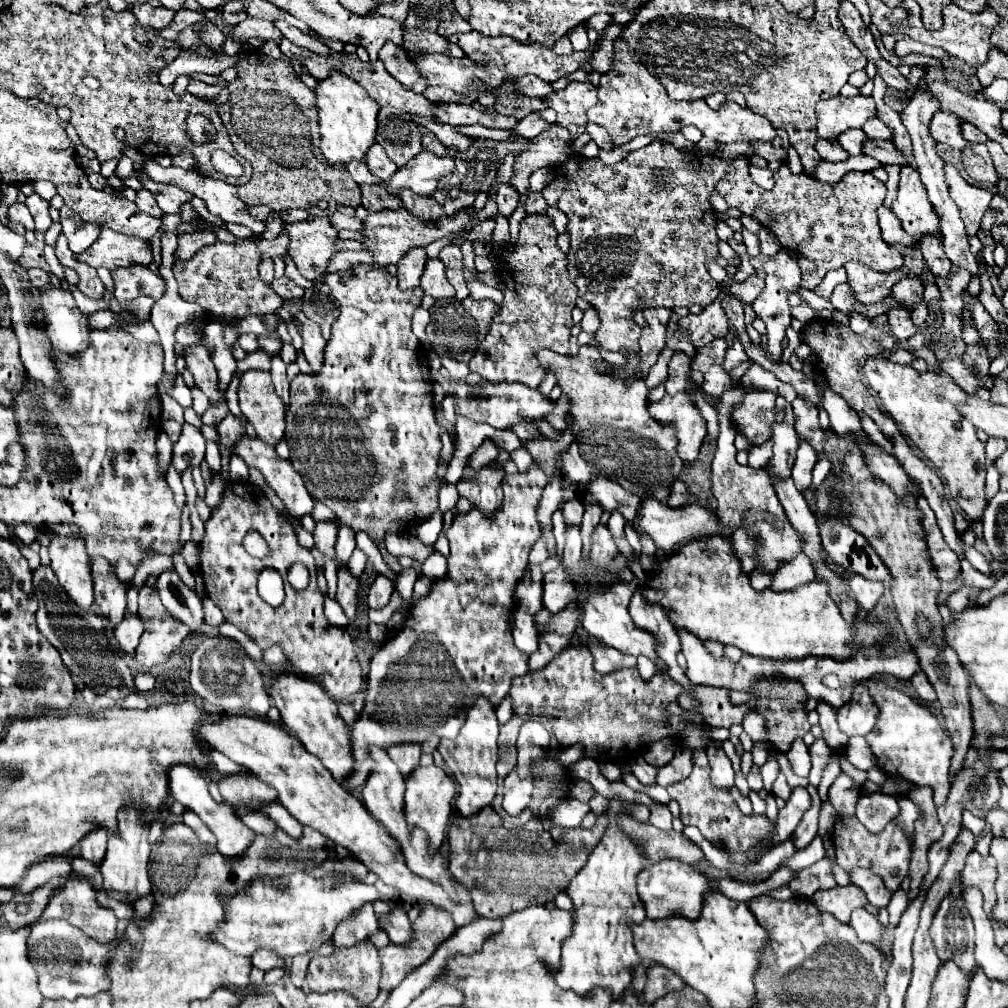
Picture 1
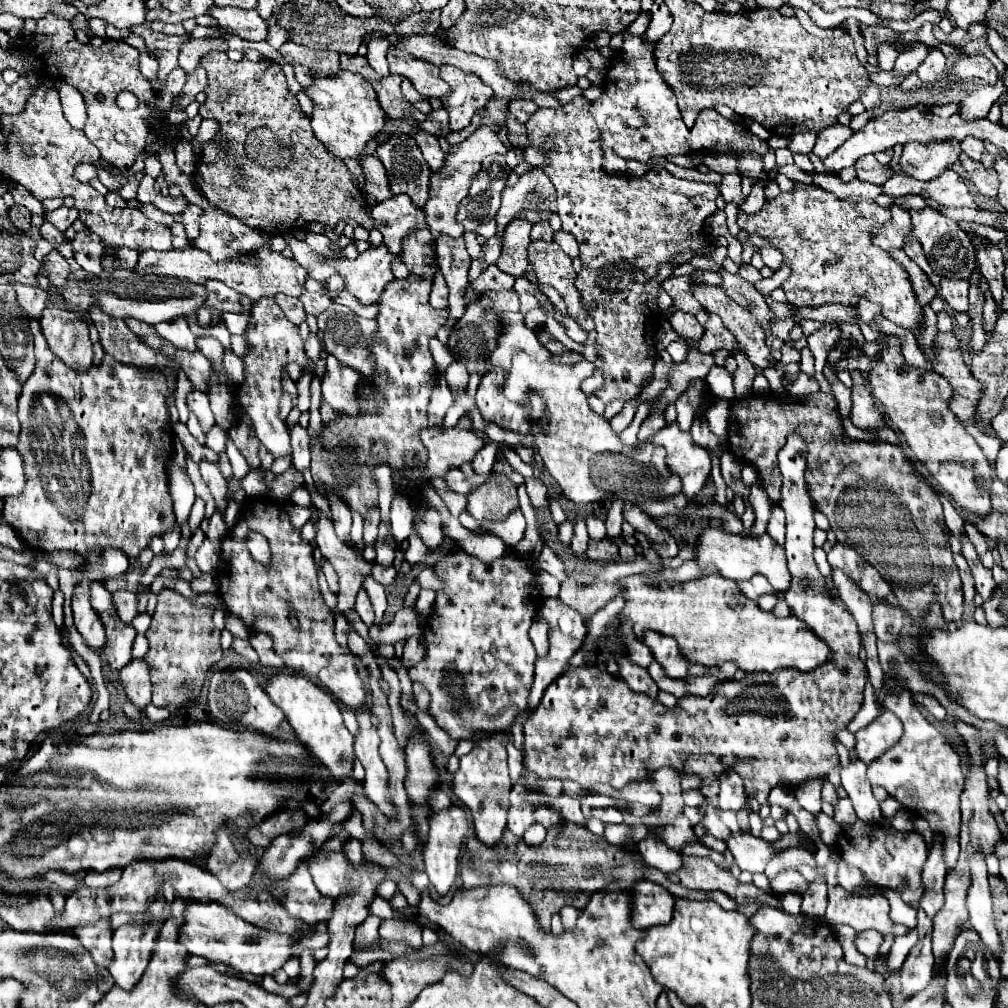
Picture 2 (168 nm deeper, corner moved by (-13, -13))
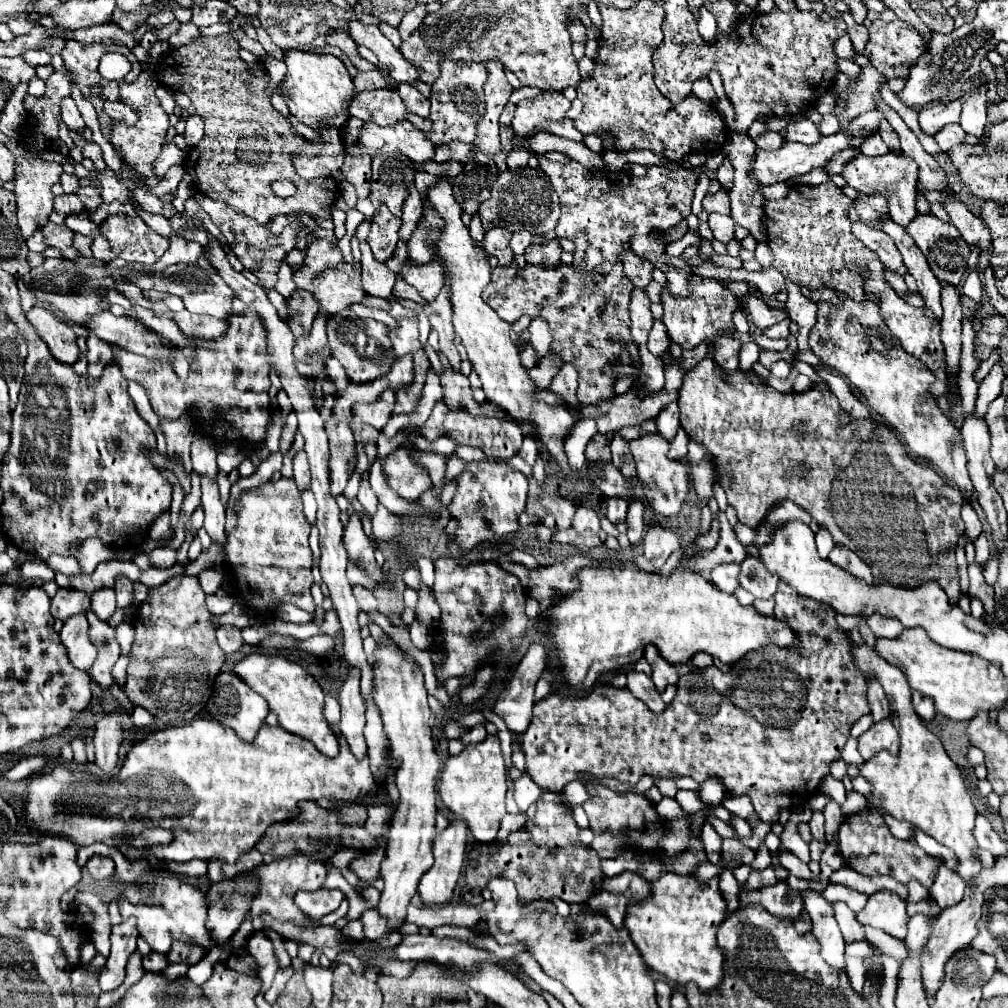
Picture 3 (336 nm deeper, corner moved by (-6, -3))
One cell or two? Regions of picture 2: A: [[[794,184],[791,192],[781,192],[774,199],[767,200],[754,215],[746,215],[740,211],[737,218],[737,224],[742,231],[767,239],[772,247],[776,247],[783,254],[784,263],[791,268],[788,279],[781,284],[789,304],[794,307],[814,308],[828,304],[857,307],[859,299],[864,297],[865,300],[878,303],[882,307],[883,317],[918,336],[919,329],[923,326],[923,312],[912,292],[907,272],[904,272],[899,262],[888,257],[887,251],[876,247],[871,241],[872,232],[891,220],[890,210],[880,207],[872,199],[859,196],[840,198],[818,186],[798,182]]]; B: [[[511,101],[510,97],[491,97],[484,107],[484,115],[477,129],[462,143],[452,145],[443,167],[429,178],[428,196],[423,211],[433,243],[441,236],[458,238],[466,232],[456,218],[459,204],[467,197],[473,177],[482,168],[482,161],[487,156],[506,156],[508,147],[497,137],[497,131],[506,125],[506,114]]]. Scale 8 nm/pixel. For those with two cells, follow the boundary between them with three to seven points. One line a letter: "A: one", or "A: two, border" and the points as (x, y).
A: one
B: one

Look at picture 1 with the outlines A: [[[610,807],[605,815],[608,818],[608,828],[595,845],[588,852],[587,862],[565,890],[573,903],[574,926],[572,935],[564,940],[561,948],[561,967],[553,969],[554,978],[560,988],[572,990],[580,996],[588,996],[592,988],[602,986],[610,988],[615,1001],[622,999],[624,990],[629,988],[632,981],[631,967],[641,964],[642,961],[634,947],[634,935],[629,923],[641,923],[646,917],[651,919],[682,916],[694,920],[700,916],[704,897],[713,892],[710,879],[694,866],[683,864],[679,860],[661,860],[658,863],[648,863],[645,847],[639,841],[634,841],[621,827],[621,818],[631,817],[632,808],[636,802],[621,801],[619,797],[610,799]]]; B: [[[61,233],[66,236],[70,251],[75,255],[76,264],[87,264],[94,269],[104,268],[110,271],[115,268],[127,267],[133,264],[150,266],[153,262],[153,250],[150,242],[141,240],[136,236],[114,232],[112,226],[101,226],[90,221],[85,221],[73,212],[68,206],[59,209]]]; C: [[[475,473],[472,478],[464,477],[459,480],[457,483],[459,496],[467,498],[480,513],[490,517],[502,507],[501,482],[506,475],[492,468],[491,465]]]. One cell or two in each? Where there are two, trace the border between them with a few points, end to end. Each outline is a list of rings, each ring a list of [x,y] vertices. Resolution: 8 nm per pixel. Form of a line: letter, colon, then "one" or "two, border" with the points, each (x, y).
A: two, border (648, 863), (641, 869), (636, 878), (636, 891), (644, 904), (646, 916)
B: two, border (102, 226), (93, 242), (83, 252), (75, 255)
C: one

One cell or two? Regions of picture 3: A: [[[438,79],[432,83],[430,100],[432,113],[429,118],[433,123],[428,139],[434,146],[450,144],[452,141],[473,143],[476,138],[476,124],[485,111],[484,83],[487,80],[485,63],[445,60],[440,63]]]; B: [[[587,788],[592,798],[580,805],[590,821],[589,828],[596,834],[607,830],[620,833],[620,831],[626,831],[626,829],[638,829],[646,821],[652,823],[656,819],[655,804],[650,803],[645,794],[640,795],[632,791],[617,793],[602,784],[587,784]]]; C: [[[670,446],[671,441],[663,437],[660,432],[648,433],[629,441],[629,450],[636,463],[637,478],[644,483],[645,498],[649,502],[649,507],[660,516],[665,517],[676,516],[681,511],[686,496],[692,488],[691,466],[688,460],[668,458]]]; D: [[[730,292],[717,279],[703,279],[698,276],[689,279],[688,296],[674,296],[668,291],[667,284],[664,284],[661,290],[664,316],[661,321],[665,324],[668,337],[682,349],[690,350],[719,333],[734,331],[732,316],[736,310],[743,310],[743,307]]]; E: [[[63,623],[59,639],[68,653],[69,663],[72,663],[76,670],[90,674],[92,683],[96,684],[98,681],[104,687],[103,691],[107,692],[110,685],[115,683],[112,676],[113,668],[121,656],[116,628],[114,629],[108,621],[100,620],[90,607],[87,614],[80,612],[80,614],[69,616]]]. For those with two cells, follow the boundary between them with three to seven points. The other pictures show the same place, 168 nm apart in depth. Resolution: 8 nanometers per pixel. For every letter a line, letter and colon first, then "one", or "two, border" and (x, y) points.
A: one
B: one
C: one
D: one
E: two, border (87, 614), (88, 638), (96, 648), (96, 658), (87, 669), (87, 672)

